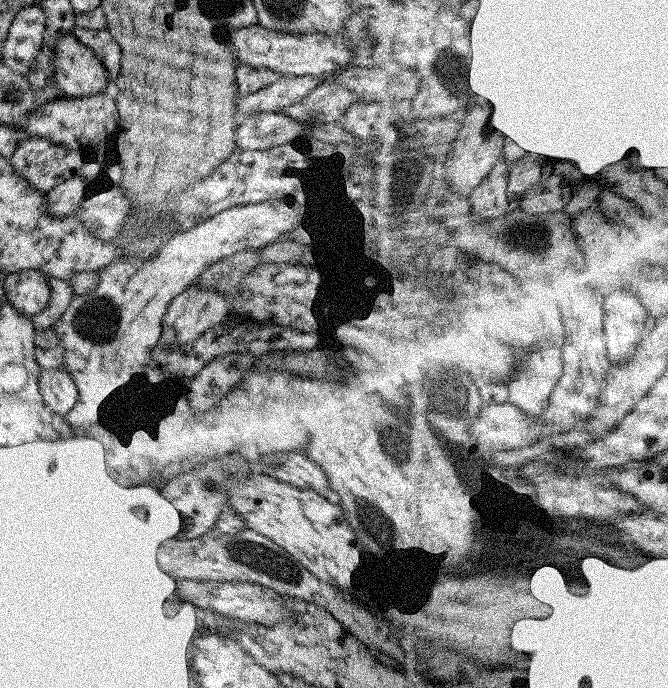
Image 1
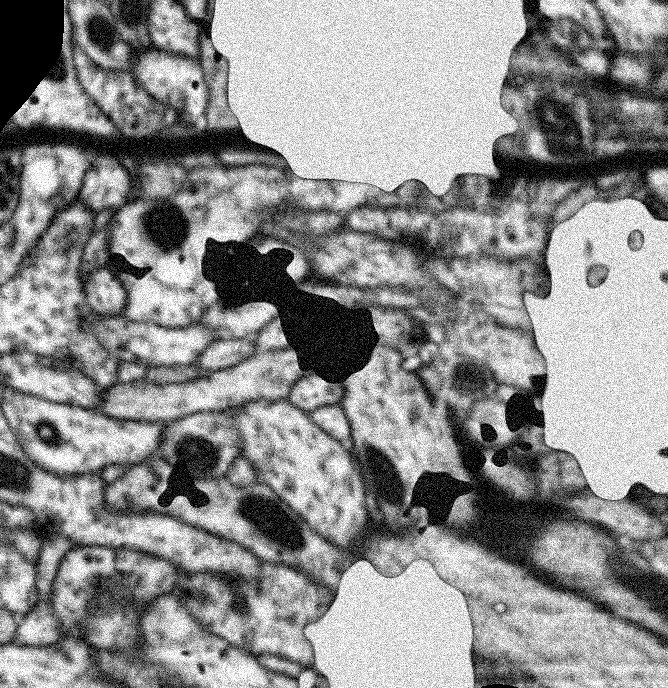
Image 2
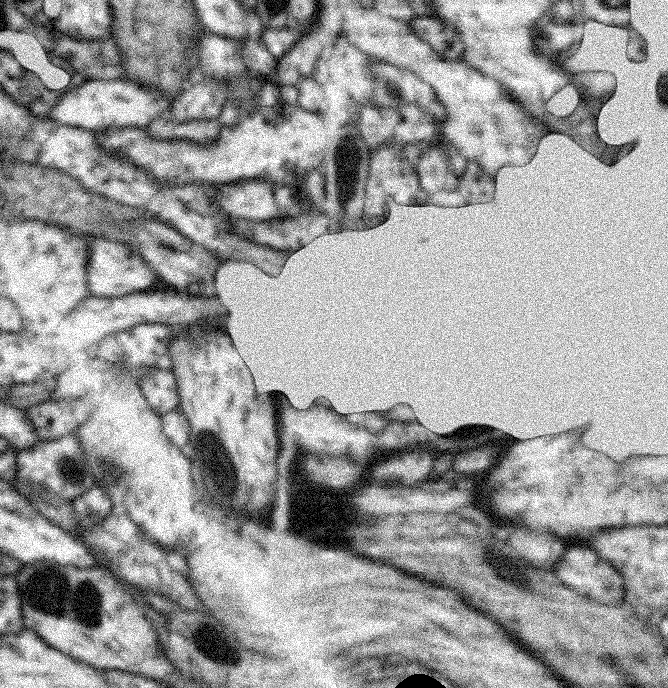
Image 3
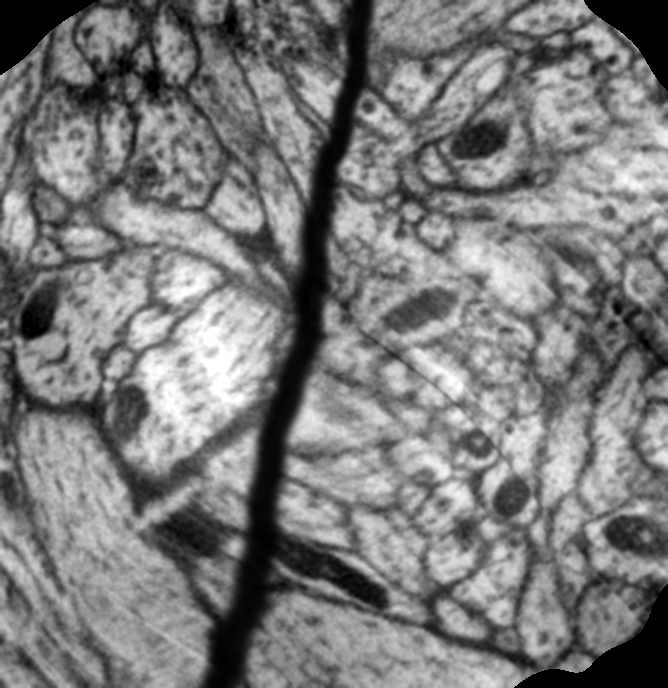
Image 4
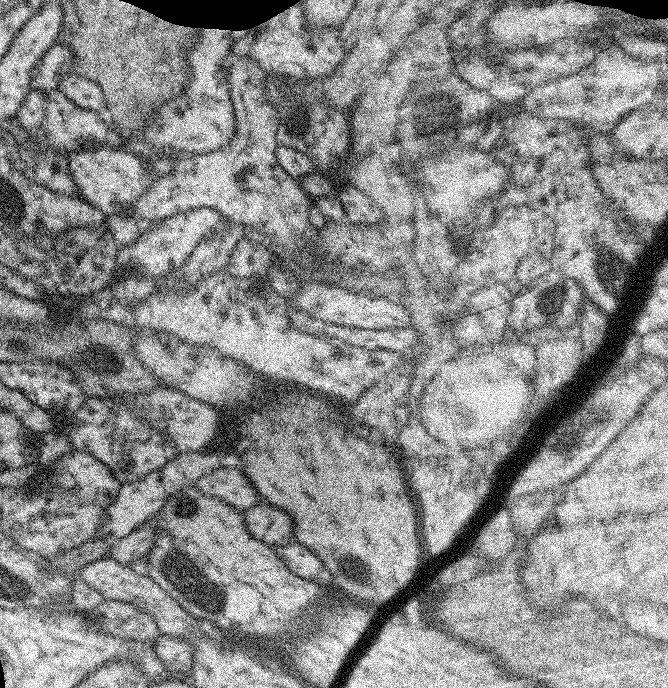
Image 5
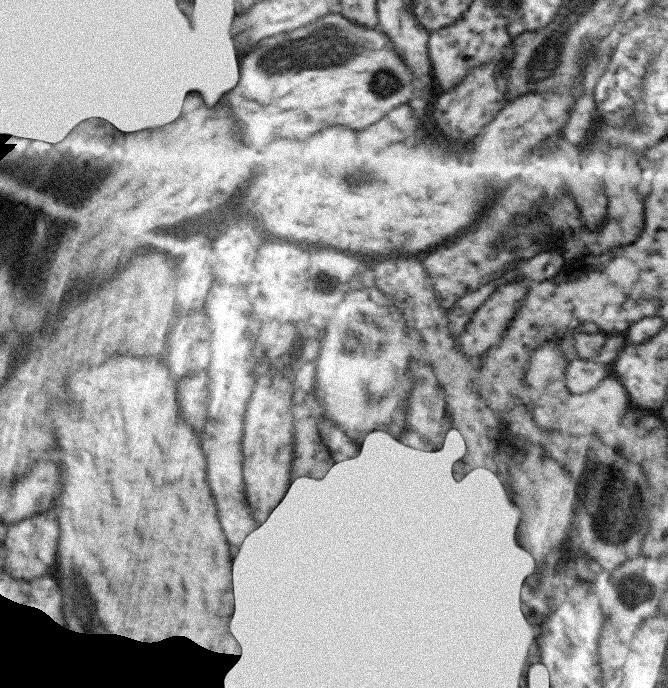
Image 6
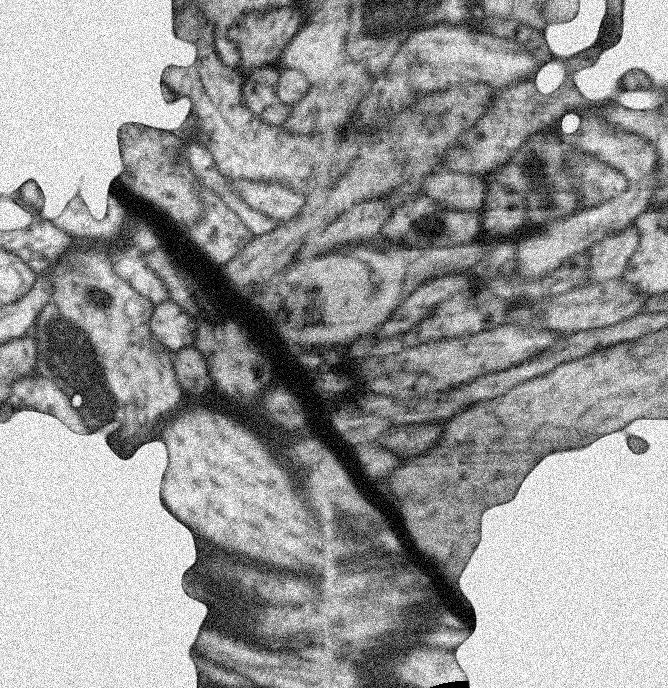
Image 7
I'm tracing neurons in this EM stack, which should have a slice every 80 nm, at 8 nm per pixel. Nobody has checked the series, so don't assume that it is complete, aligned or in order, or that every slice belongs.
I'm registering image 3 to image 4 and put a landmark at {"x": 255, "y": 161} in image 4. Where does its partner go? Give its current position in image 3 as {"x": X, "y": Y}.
{"x": 90, "y": 220}

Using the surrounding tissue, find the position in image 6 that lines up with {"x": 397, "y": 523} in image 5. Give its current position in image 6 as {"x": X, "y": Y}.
{"x": 299, "y": 234}

